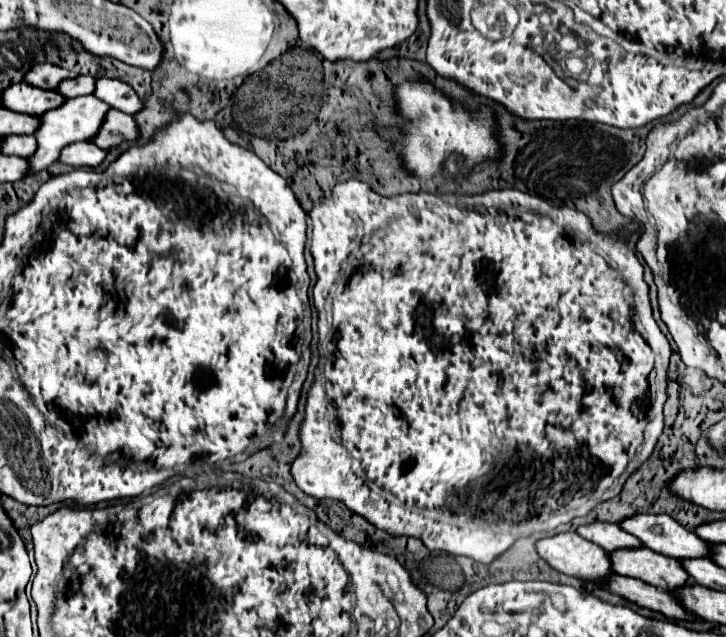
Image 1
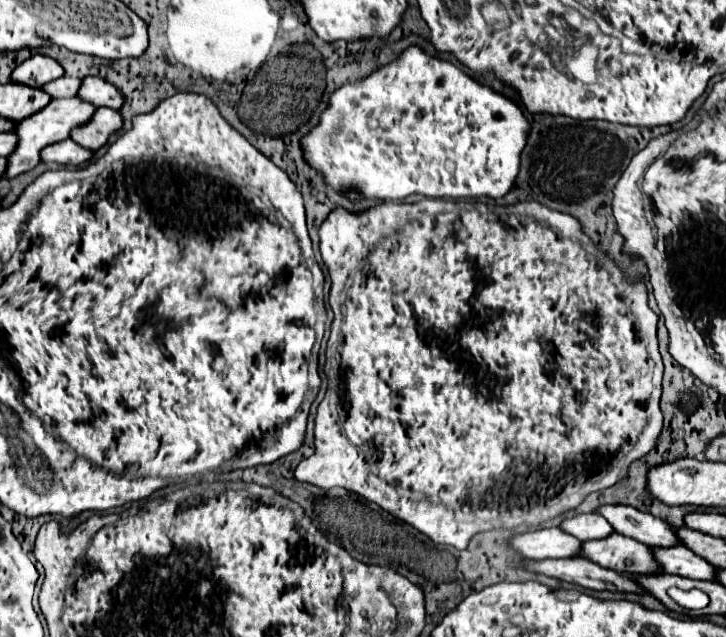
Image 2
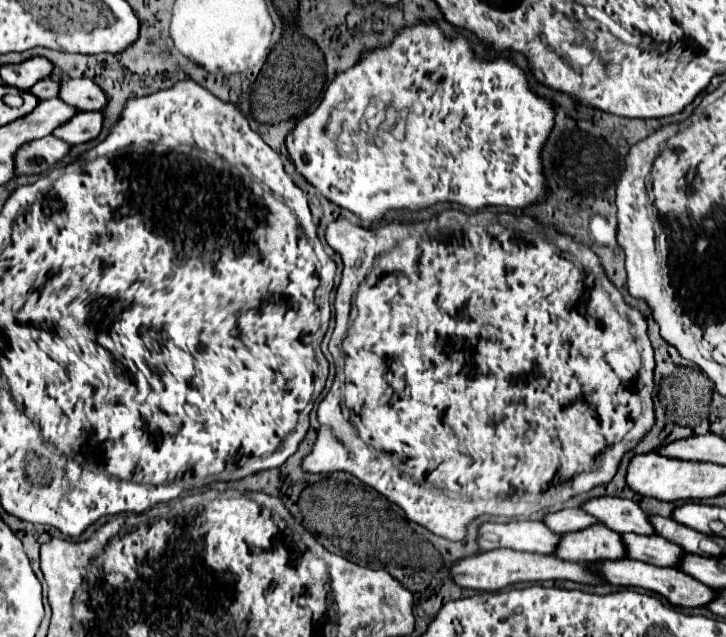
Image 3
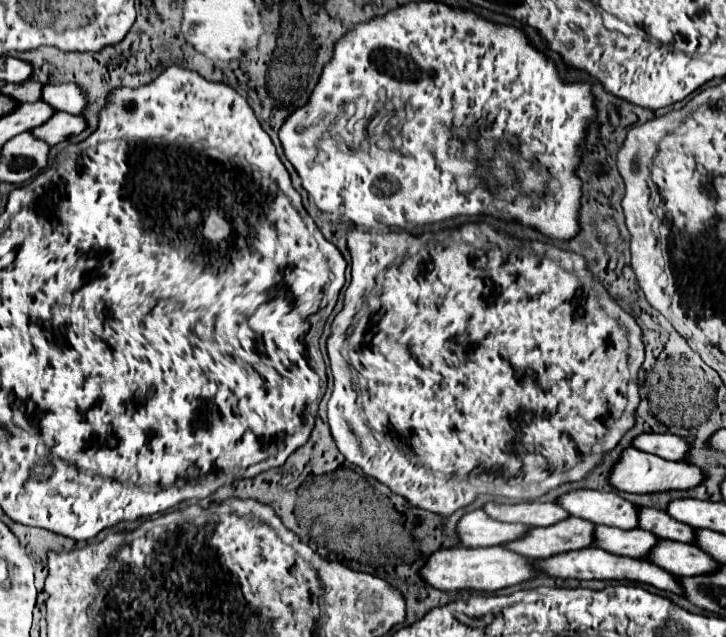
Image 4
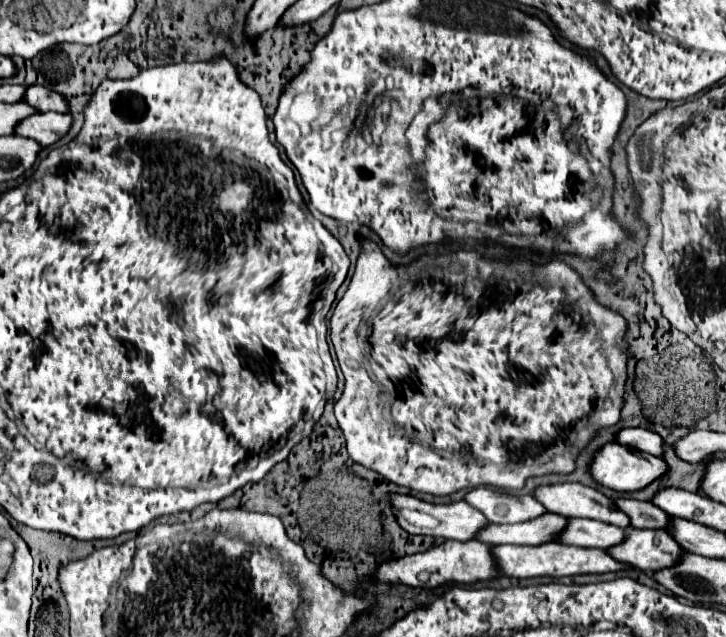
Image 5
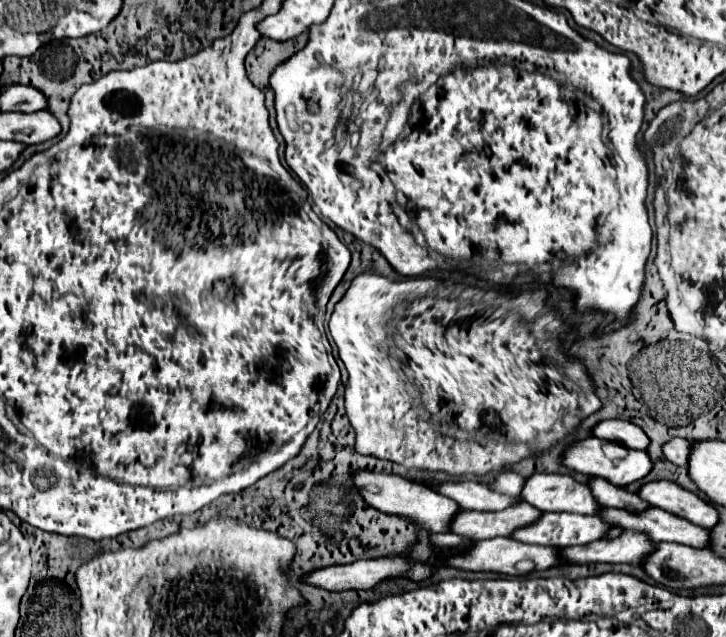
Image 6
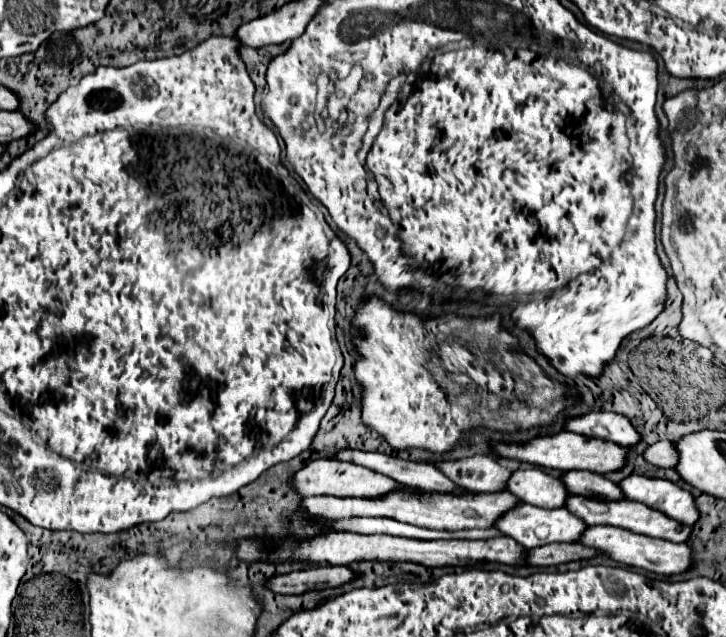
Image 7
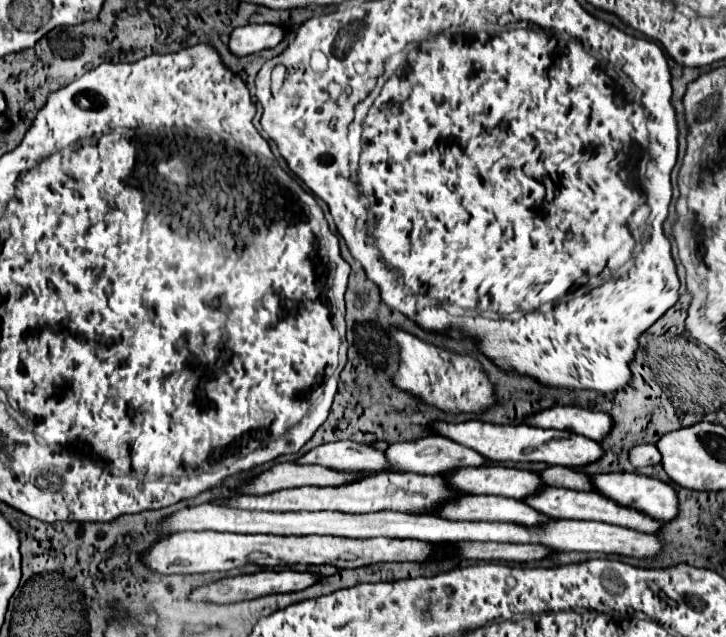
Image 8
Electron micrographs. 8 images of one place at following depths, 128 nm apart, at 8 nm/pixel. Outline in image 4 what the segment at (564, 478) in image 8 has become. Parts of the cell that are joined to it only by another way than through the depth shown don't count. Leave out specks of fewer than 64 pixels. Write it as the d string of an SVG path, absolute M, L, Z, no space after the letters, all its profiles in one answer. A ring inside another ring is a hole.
M640 508L640 528L664 540L696 544L696 532L692 526L678 522L670 518L666 512L656 508Z

